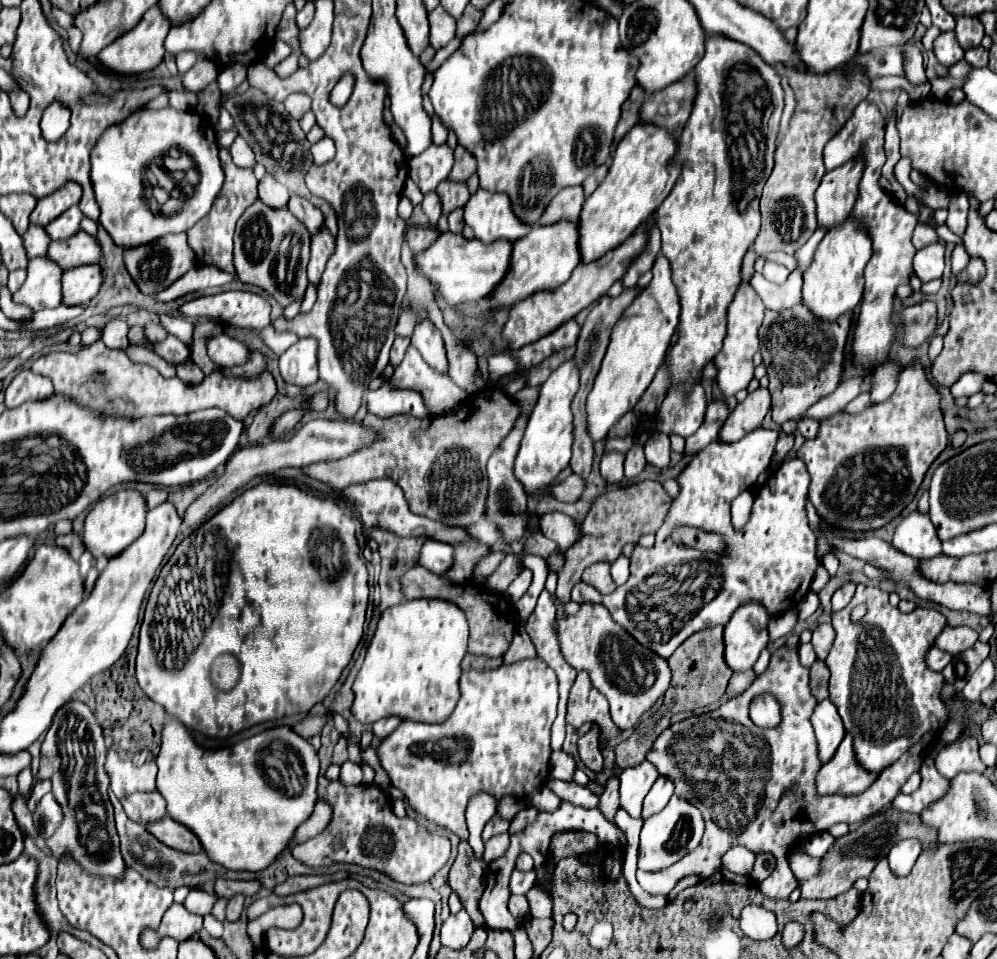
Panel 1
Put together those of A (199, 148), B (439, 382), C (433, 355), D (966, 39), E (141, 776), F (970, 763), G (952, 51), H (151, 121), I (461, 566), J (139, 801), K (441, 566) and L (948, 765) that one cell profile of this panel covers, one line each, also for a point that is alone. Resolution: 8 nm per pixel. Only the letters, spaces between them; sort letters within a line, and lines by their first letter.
A H
B
C
D
E
F L
G
I
J
K

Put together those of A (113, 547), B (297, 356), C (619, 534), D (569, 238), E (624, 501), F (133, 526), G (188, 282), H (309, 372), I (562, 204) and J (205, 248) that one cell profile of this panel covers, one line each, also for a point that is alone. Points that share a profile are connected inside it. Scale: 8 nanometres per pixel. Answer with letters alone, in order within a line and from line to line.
A F
B H
C E
D
G
I
J

